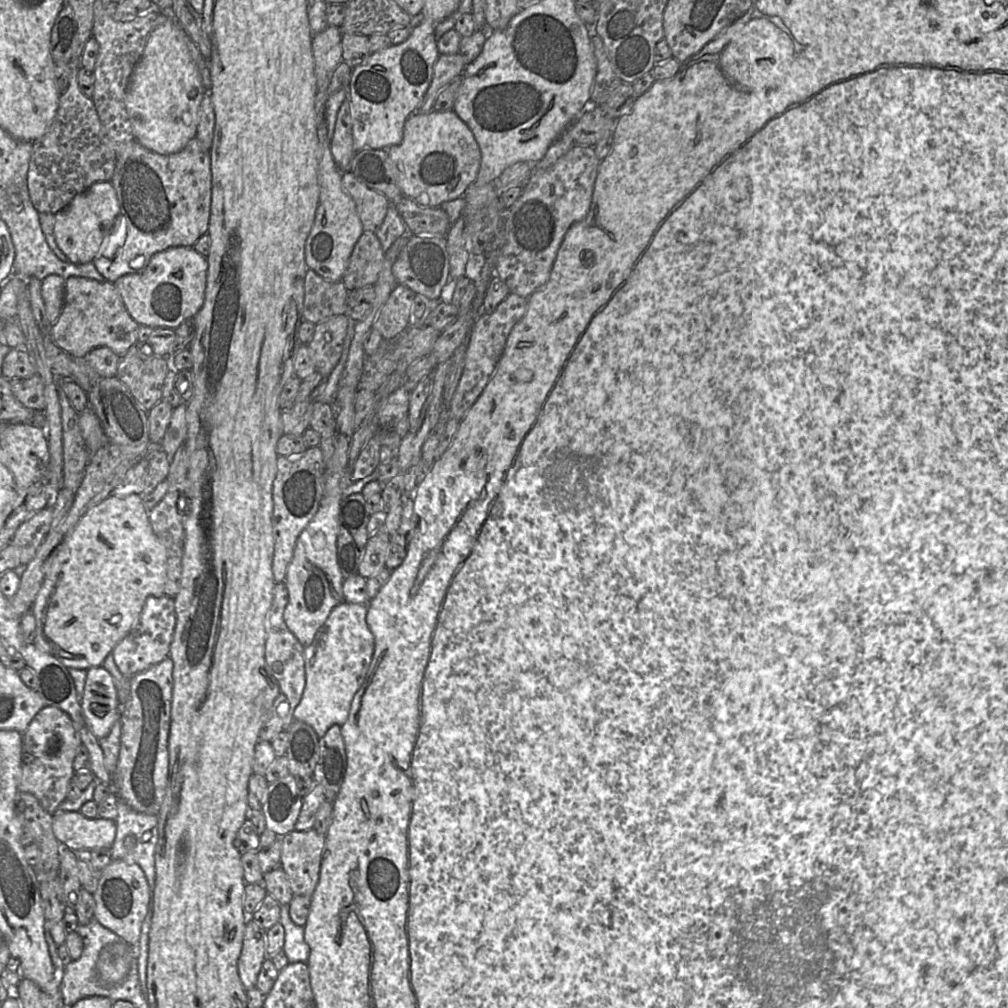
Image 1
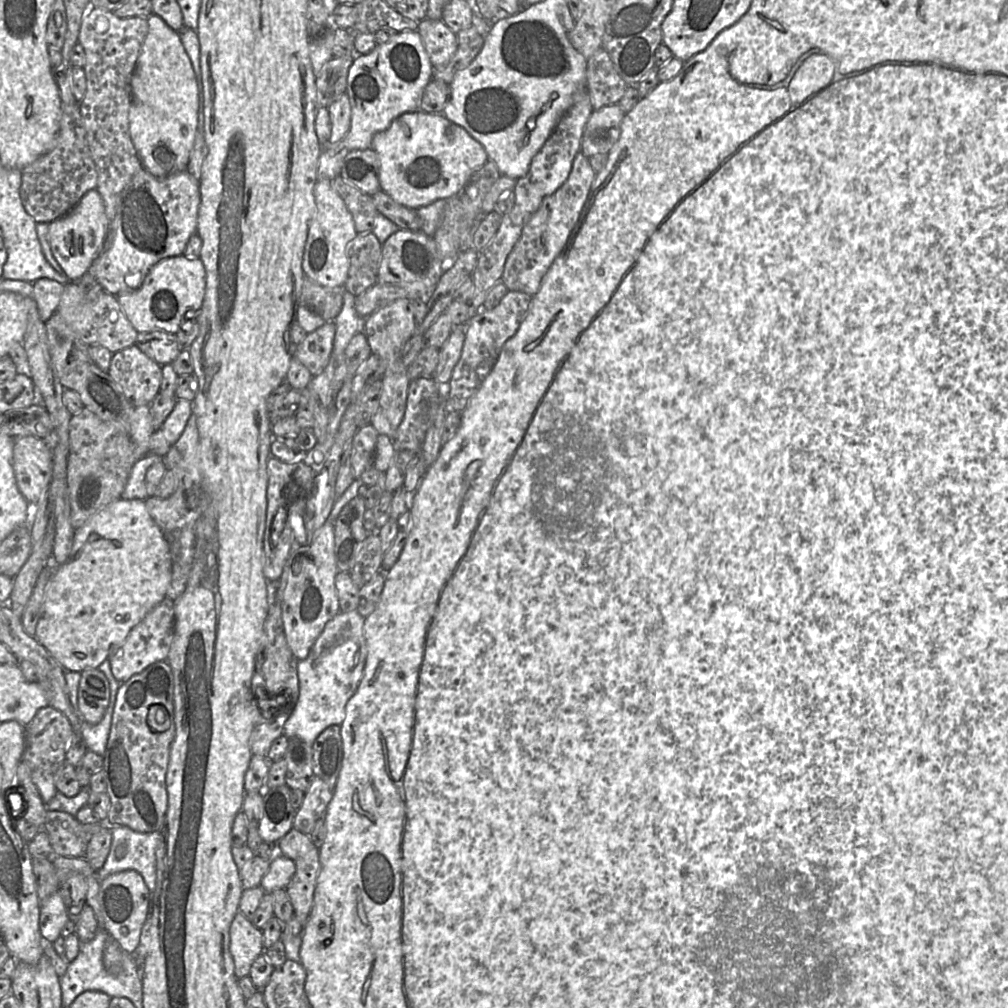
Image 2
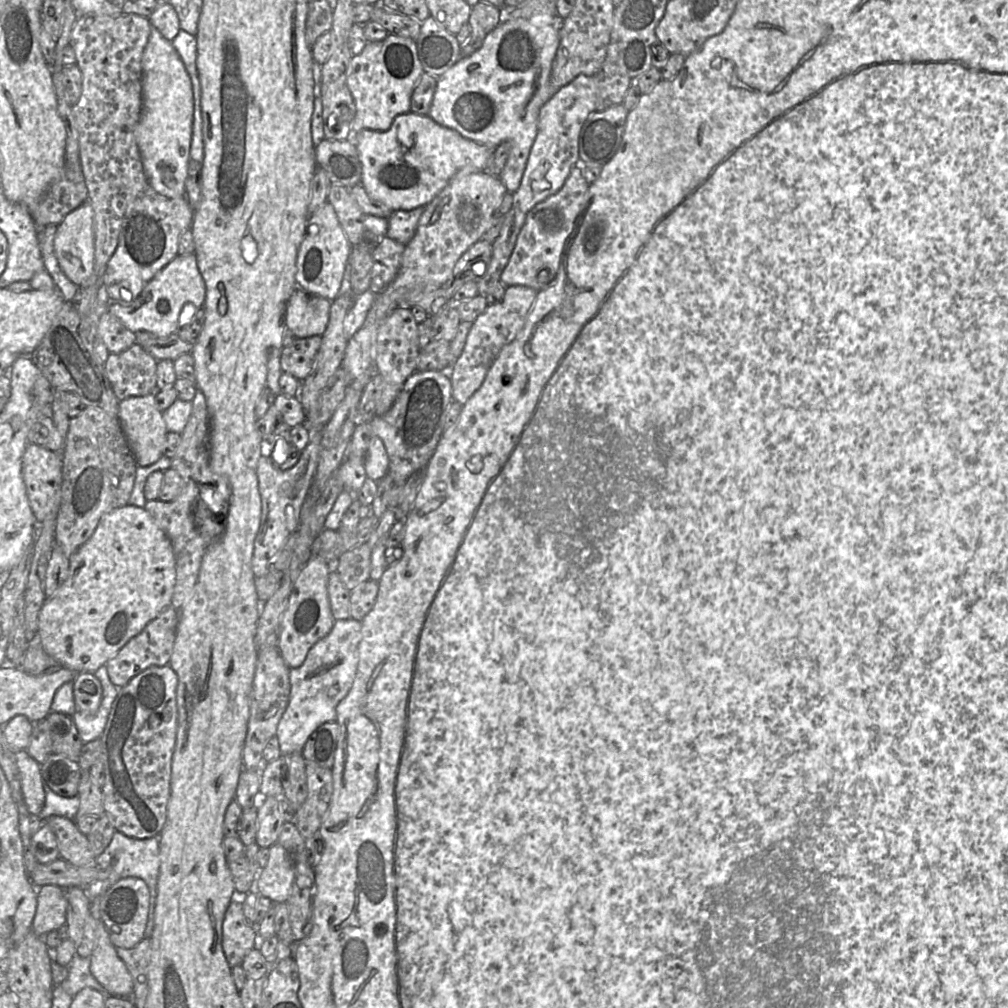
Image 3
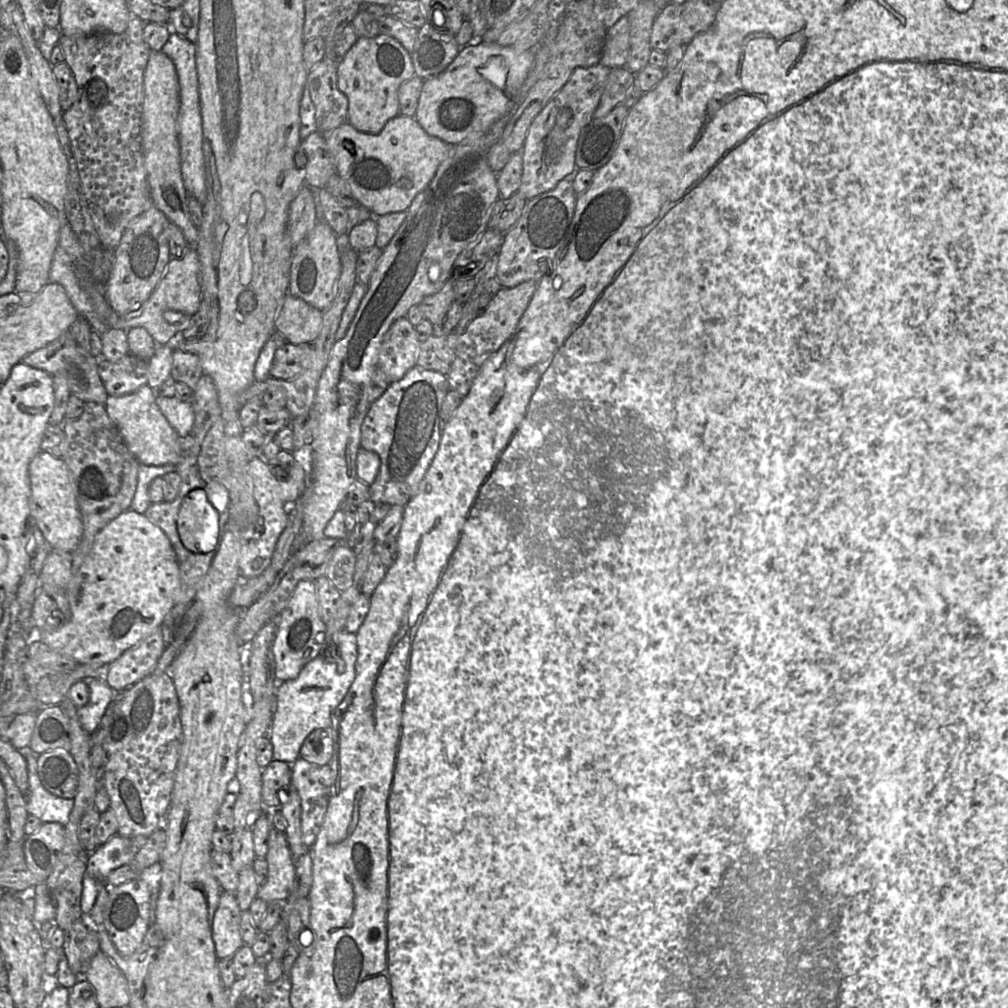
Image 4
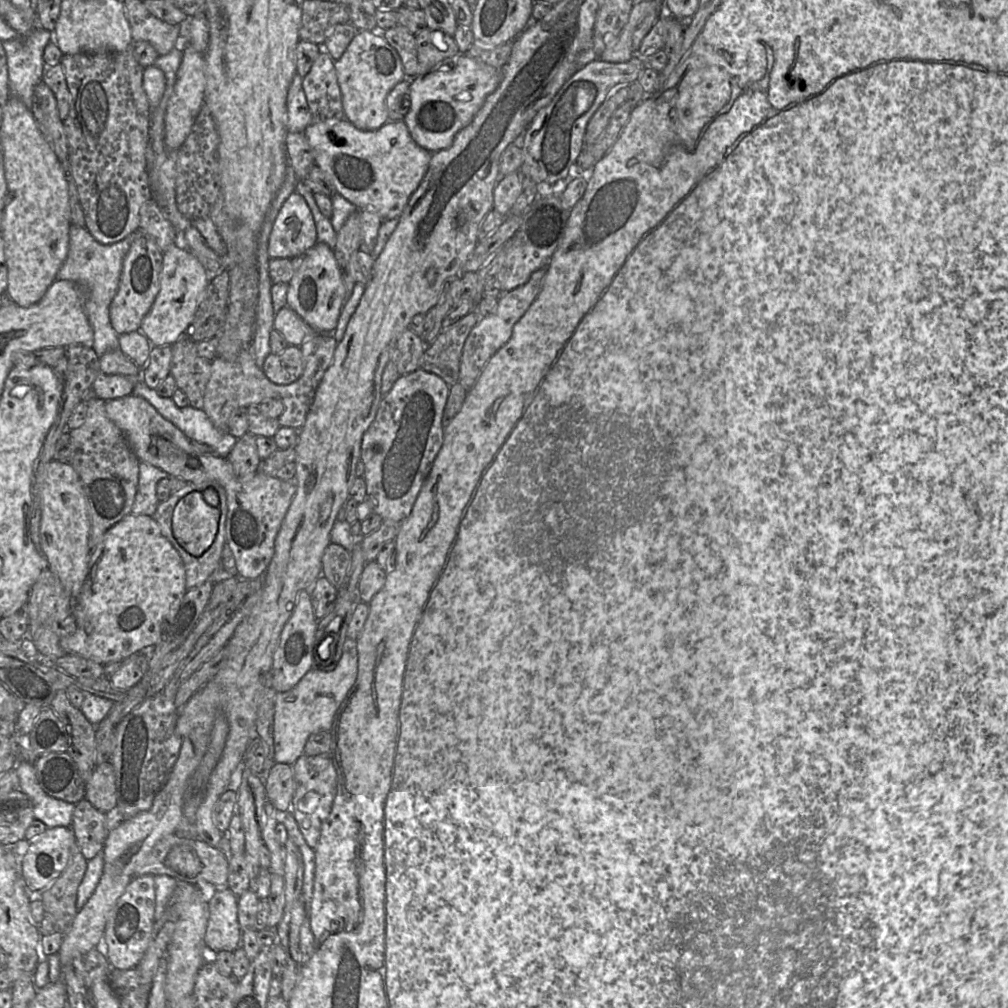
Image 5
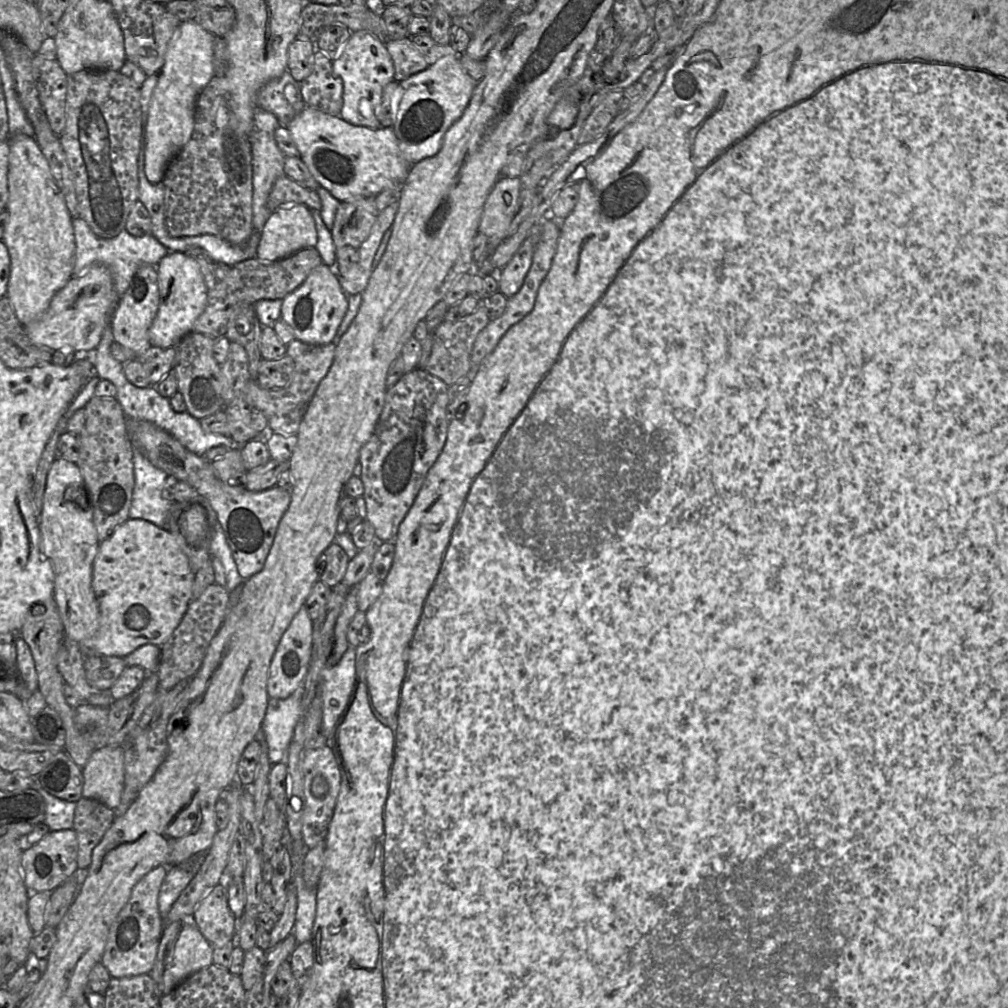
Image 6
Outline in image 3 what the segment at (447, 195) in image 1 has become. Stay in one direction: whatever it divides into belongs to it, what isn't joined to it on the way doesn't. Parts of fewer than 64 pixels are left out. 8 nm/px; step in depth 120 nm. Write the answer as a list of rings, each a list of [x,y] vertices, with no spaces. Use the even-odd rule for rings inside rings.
[[[414,112],[396,116],[387,131],[364,129],[354,135],[351,132],[350,139],[357,148],[362,166],[360,184],[372,199],[381,202],[392,212],[425,207],[459,171],[484,171],[495,149],[464,138],[457,131],[436,123],[428,115]]]

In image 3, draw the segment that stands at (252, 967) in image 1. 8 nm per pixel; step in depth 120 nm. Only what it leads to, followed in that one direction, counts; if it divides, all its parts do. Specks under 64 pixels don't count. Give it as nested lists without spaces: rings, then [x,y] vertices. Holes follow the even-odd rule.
[[[241,896],[233,899],[222,924],[222,948],[229,966],[241,966],[245,956],[257,948],[259,935],[243,914]]]

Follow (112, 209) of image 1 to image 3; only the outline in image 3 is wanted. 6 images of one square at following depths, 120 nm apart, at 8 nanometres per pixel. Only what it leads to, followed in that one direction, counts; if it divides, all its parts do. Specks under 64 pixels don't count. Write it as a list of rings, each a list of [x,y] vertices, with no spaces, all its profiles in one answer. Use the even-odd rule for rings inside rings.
[[[90,202],[68,213],[57,225],[54,253],[64,274],[75,285],[81,286],[92,274],[95,244],[94,211]]]

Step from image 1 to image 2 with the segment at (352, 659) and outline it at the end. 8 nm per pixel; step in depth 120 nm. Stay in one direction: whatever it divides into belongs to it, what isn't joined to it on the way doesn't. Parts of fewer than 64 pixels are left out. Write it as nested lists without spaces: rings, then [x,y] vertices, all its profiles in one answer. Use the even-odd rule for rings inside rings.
[[[358,611],[339,612],[325,626],[308,657],[298,661],[299,697],[284,725],[287,738],[299,738],[313,744],[327,727],[343,723],[346,705],[355,694],[363,676],[367,658],[364,634],[365,618]]]

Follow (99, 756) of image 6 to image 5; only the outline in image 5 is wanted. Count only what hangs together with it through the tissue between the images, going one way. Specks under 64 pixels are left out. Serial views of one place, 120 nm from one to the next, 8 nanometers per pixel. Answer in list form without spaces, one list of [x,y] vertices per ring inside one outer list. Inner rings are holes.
[[[109,761],[96,765],[91,778],[85,784],[85,798],[105,814],[116,806],[116,777]]]

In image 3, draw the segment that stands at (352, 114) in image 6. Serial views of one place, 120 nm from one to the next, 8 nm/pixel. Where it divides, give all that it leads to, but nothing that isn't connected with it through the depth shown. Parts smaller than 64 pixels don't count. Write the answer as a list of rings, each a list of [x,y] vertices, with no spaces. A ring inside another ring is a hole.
[[[389,34],[382,41],[368,42],[360,54],[352,57],[346,78],[346,85],[351,92],[356,108],[355,117],[352,121],[352,134],[354,135],[364,129],[387,131],[396,116],[411,112],[411,96],[423,73],[416,40]]]

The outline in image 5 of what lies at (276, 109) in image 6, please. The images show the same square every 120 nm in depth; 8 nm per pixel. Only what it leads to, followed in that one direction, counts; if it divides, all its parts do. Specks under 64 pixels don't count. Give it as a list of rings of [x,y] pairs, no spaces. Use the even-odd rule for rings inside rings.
[[[296,73],[288,89],[286,102],[288,132],[304,132],[313,122],[302,81],[303,78]]]

